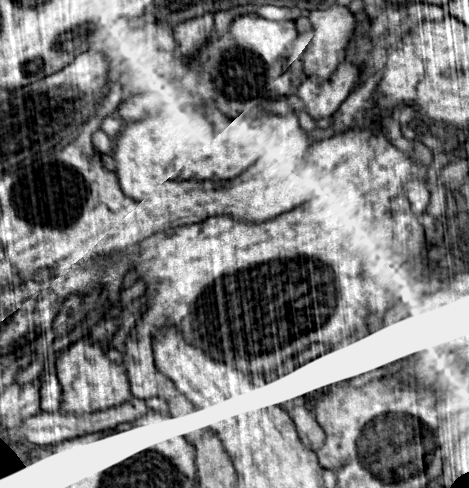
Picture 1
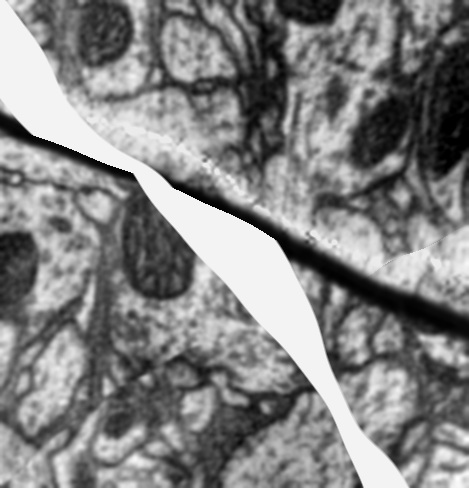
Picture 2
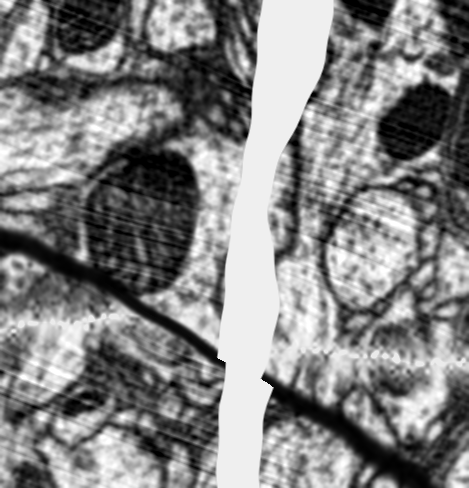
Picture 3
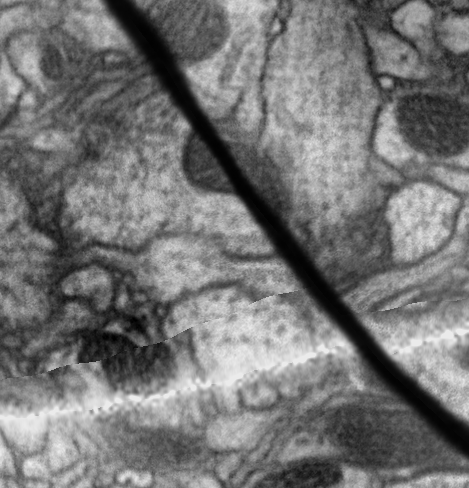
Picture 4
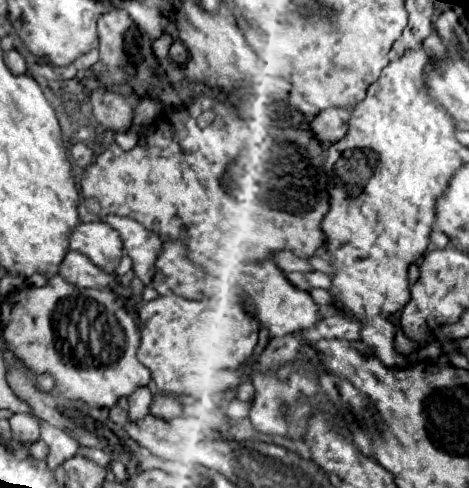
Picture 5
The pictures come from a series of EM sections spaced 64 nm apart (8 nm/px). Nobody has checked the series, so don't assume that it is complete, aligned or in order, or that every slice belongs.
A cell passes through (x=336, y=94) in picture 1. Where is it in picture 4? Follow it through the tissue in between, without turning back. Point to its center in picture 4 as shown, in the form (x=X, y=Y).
(x=95, y=285)

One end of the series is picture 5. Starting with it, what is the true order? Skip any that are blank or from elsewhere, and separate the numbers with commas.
5, 2, 4, 3, 1

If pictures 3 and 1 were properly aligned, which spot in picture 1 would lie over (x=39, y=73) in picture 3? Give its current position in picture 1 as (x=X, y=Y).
(x=211, y=487)

